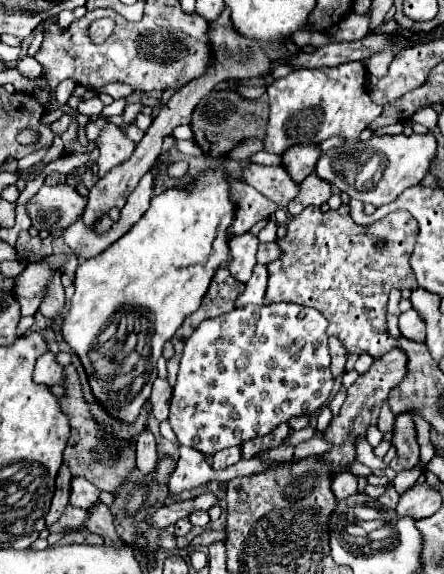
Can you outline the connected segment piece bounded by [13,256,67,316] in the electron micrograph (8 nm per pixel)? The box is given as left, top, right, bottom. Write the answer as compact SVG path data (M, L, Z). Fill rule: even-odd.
M51 256L47 262L29 264L19 276L15 276L13 296L21 306L21 316L33 316L41 304L43 288L53 278L55 268L63 268L67 256Z

